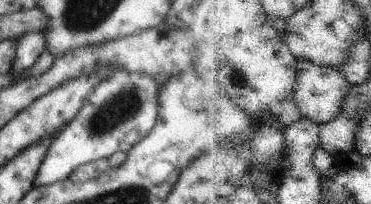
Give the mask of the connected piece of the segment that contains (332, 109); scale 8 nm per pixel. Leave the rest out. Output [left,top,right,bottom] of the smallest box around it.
[294,60,355,127]

